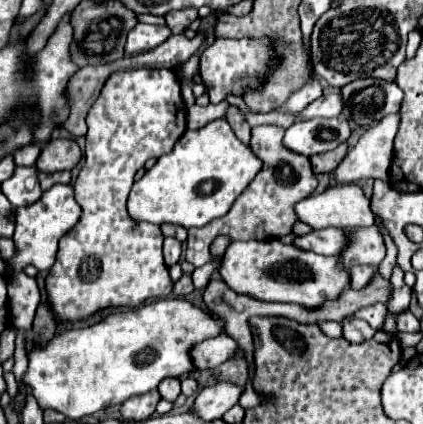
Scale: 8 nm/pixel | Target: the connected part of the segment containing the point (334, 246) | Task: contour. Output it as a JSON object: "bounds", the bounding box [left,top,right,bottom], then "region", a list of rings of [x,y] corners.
{"bounds":[295,228,349,256],"region":[[[325,228],[325,230],[313,230],[311,234],[299,236],[295,240],[297,246],[303,246],[303,250],[313,250],[317,254],[325,254],[325,256],[333,256],[333,254],[341,254],[347,246],[349,238],[345,230],[337,230],[337,228]]]}

